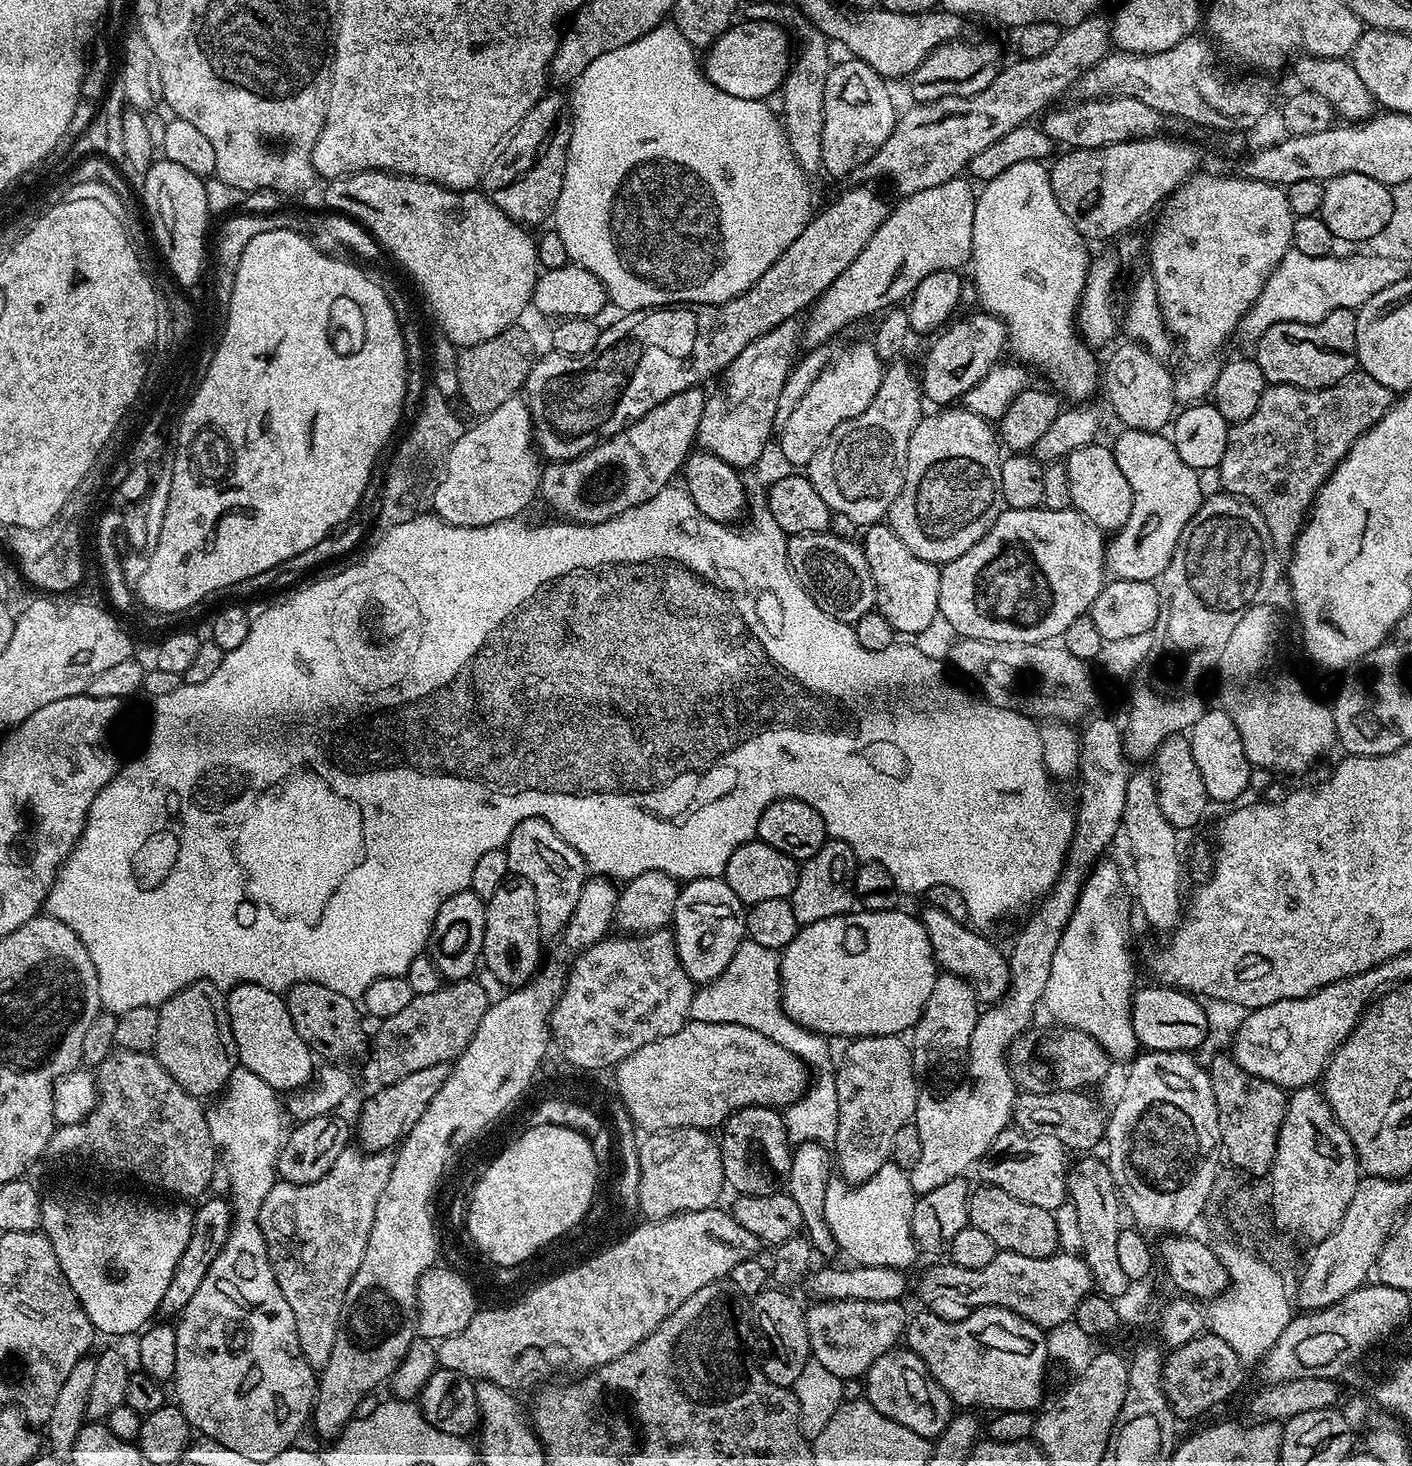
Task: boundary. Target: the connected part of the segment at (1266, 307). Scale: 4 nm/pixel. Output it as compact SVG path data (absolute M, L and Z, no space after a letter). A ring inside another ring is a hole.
M1290 250L1278 262L1278 266L1268 276L1264 283L1264 289L1252 309L1240 320L1238 329L1239 335L1244 335L1249 342L1259 340L1270 326L1281 324L1282 322L1298 322L1299 324L1313 324L1326 314L1330 314L1339 308L1359 309L1361 304L1365 304L1374 294L1370 290L1360 290L1356 286L1358 274L1340 274L1342 264L1328 264L1322 258L1310 258L1301 252ZM1332 270L1338 274L1332 274Z

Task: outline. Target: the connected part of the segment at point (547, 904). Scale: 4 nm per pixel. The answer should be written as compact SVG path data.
M532 816L528 820L518 822L510 834L506 845L508 867L519 879L530 882L534 886L536 913L541 937L559 937L574 914L574 906L578 902L578 894L582 894L586 879L584 859L560 837L545 820Z

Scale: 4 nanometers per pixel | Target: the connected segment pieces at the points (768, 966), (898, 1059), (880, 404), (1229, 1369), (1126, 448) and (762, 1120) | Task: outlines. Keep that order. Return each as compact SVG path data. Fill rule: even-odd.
M737 956L730 958L730 966L718 978L714 978L706 985L697 987L692 993L689 1017L698 1022L730 1022L741 1024L750 1030L758 1030L758 1034L766 1034L774 1042L781 1044L786 1050L790 1050L804 1061L809 1069L833 1067L832 1060L828 1057L829 1041L821 1036L819 1032L811 1032L808 1028L796 1024L784 1012L780 1006L780 958L777 956Z
M861 1036L853 1039L852 1044L844 1052L844 1061L835 1069L834 1075L836 1077L836 1089L838 1090L838 1130L836 1131L836 1142L834 1145L834 1164L838 1169L840 1167L839 1175L843 1177L849 1185L855 1186L863 1184L864 1181L869 1180L878 1169L884 1164L889 1163L892 1155L892 1147L894 1146L894 1138L898 1134L899 1128L904 1124L909 1123L916 1114L916 1098L918 1095L918 1087L916 1088L916 1079L918 1073L912 1067L912 1050L907 1043L903 1044L903 1039L900 1036Z
M892 362L885 367L880 392L872 399L870 406L866 406L862 414L842 422L842 426L838 426L834 434L830 434L828 441L806 465L807 478L814 490L818 490L822 502L826 502L826 506L833 512L841 512L849 518L854 518L857 526L883 521L892 508L892 503L900 497L904 485L904 472L908 468L906 454L910 446L910 434L914 434L914 426L918 426L920 417L926 412L917 373L911 372L906 365L900 363Z
M1211 1334L1195 1336L1190 1342L1171 1349L1165 1355L1162 1386L1172 1412L1181 1421L1204 1416L1211 1408L1228 1399L1244 1380L1245 1365L1240 1355L1222 1338Z
M1129 428L1114 443L1118 466L1126 474L1132 491L1130 518L1106 544L1106 568L1117 580L1160 578L1171 562L1184 528L1200 509L1200 476L1197 469L1178 458L1178 450L1167 435Z
M757 1106L755 1108L743 1108L733 1112L722 1125L722 1133L718 1143L720 1153L722 1154L722 1170L724 1178L729 1189L733 1188L733 1193L743 1194L746 1196L765 1196L771 1192L777 1191L776 1184L787 1177L791 1169L791 1158L793 1145L788 1139L788 1131L784 1125L783 1115L775 1107Z

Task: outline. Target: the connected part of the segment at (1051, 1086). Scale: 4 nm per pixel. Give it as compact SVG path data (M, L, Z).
M1067 1026L1052 1032L1049 1036L1030 1038L1030 1046L1036 1054L1032 1082L1023 1089L1025 1092L1070 1092L1079 1089L1080 1084L1096 1084L1108 1076L1110 1057L1094 1038L1076 1028Z

